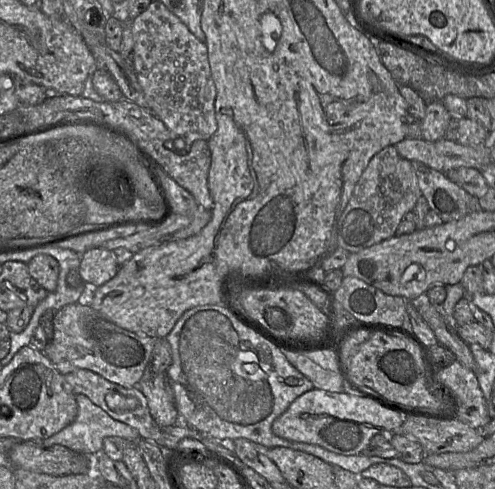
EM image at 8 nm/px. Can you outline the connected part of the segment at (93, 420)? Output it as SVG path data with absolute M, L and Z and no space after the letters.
M75 394L75 398L78 406L75 420L60 432L41 440L43 446L58 444L88 457L97 457L102 453L106 437L121 437L128 442L140 439L136 429L112 419L85 395Z

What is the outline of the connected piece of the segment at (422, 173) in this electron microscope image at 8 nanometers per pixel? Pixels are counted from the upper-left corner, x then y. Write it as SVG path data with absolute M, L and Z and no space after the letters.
M413 160L411 164L429 208L435 211L443 222L460 219L477 208L477 199L451 181L445 173L419 161Z

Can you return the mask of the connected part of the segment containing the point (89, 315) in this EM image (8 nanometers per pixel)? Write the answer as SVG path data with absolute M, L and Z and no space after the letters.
M86 301L55 311L54 335L43 354L64 376L79 369L92 371L124 388L138 387L153 352L155 339L138 335L102 318Z

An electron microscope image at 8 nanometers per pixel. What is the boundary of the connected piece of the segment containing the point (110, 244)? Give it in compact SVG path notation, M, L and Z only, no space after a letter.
M198 205L192 216L176 214L170 210L162 224L147 227L133 235L108 240L101 247L111 251L122 247L137 253L153 245L194 236L209 223L211 217L211 210L201 205Z

